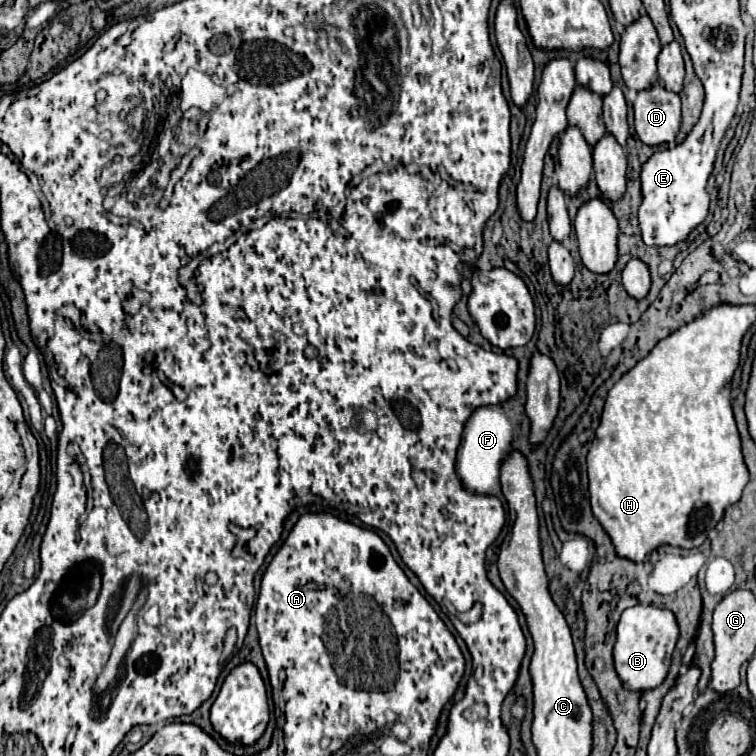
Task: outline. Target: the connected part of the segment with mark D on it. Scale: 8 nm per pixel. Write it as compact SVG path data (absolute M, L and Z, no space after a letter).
M661 80L637 92L633 110L635 130L643 144L655 146L675 140L681 124L681 100L675 92L667 92Z

